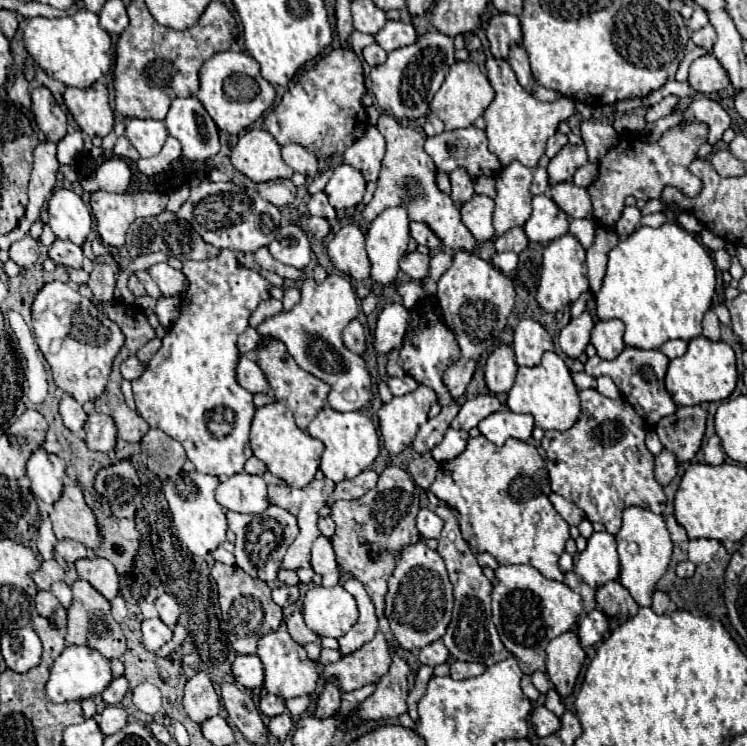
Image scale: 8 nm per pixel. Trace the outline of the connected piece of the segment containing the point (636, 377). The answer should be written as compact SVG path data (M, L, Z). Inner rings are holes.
M626 346L618 358L614 360L602 360L600 356L594 356L594 358L588 358L588 362L584 364L584 370L588 376L610 376L616 386L620 388L620 392L624 394L624 398L636 406L636 410L640 410L638 414L650 424L654 426L660 418L668 416L668 414L674 414L676 412L676 404L672 402L670 394L666 392L664 388L664 374L666 374L666 368L668 368L668 358L660 352L660 350L642 350L642 348L632 348L632 346Z

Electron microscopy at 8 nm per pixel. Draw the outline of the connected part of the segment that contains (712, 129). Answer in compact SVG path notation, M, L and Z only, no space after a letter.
M696 98L692 100L684 110L686 122L706 122L708 124L708 142L716 144L724 130L730 128L730 116L728 112L710 98Z

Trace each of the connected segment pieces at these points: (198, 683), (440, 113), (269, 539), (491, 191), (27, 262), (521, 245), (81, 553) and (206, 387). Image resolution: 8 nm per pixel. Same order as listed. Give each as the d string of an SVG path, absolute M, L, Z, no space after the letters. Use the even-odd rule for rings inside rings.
M196 672L188 682L184 690L184 710L188 716L202 724L204 720L220 714L220 696L214 690L210 678L206 672Z
M468 60L468 62L456 62L450 68L444 84L440 86L440 90L436 92L436 96L430 102L430 110L434 116L438 116L444 122L446 130L456 130L456 128L472 126L474 120L480 114L484 114L484 110L488 108L492 100L494 100L494 88L490 86L488 78L480 72L478 64Z
M268 506L258 516L256 514L240 514L240 512L226 512L226 518L228 518L230 530L236 536L236 542L234 542L236 566L242 568L252 578L258 578L264 582L274 582L278 578L286 548L298 536L296 518L280 506Z
M480 176L474 180L474 190L476 194L486 194L490 198L496 196L496 188L494 188L494 178L492 176Z
M24 236L22 240L14 242L10 246L10 260L14 260L18 266L32 266L40 256L38 240L32 236Z
M516 226L512 230L508 230L504 236L500 236L498 240L494 240L494 246L498 252L506 252L512 250L516 254L520 254L526 246L528 246L528 238L524 236L524 228Z
M60 540L56 546L56 554L62 556L68 564L74 564L80 558L88 558L86 546L82 546L80 542L72 542L72 540Z
M220 250L220 254L216 258L208 258L208 260L200 260L200 262L188 260L188 262L184 262L182 272L186 274L190 286L188 286L188 292L180 306L180 318L162 338L162 346L150 358L146 372L138 380L132 382L134 400L136 400L138 414L152 428L164 430L168 436L172 436L174 440L178 440L184 446L188 460L196 466L198 472L212 474L218 478L230 478L230 476L242 472L244 462L252 456L250 422L254 416L252 394L248 390L244 390L236 380L236 366L240 360L236 340L248 328L248 318L258 308L258 304L270 298L272 284L264 276L260 276L256 270L242 266L238 262L234 250ZM216 406L226 406L226 408L234 410L234 414L236 414L234 428L224 438L216 438L206 426L206 414L210 410L214 410Z

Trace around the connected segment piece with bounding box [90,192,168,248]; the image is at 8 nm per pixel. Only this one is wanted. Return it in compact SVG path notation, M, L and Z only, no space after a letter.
M92 192L90 206L96 216L96 228L104 244L124 246L126 232L136 216L158 216L166 210L168 196L158 192L128 192L128 194L110 194L110 192Z

